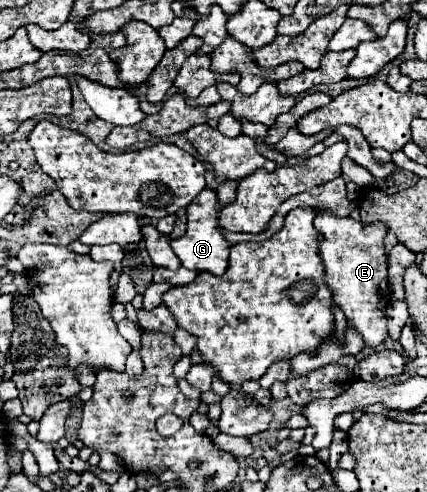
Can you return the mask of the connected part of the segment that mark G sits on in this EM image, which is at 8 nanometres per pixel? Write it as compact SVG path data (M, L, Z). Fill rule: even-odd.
M203 190L197 200L187 208L187 232L185 236L171 240L171 248L181 260L181 264L189 270L197 272L209 272L213 276L223 276L227 270L229 260L229 242L223 238L219 226L217 226L217 196L213 190Z

